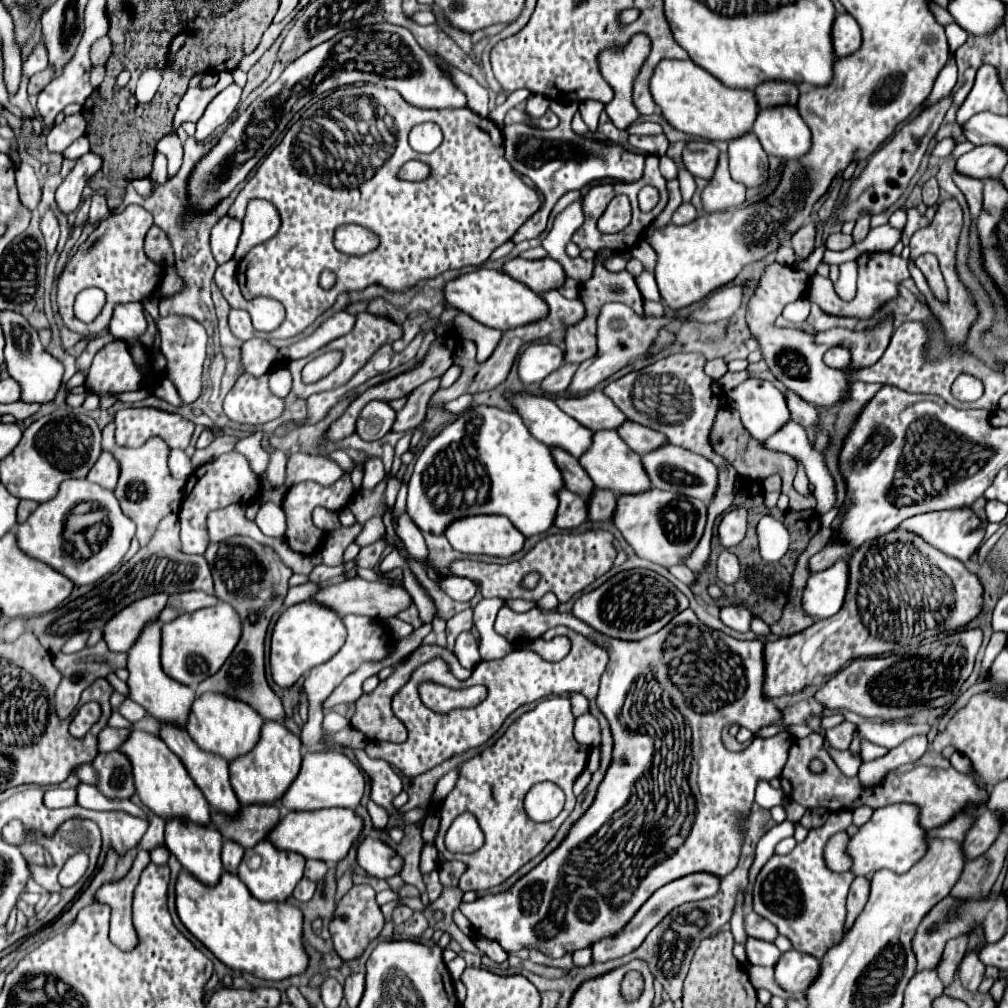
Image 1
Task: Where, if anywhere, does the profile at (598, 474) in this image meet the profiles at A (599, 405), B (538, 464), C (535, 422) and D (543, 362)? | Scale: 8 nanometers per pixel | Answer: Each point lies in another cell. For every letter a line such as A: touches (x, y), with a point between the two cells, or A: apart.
A: touches (604, 429)
B: apart
C: touches (588, 446)
D: apart

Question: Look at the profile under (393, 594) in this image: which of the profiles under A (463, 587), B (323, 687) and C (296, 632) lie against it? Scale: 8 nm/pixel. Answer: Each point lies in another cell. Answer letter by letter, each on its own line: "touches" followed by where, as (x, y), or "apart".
A: apart
B: touches (364, 615)
C: touches (326, 607)

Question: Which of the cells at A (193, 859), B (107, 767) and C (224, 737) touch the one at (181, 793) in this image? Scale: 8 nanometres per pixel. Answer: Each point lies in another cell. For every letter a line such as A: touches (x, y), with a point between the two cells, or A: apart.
A: touches (188, 820)
B: touches (130, 767)
C: apart

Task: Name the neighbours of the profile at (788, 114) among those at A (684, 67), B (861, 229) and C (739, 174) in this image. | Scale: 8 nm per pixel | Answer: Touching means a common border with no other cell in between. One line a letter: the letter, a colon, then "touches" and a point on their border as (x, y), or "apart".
A: touches (755, 119)
B: apart
C: touches (760, 143)

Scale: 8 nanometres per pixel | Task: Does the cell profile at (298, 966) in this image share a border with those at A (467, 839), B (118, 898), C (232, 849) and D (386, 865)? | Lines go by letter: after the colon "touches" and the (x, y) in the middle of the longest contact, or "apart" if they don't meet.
A: apart
B: apart
C: touches (230, 872)
D: apart

